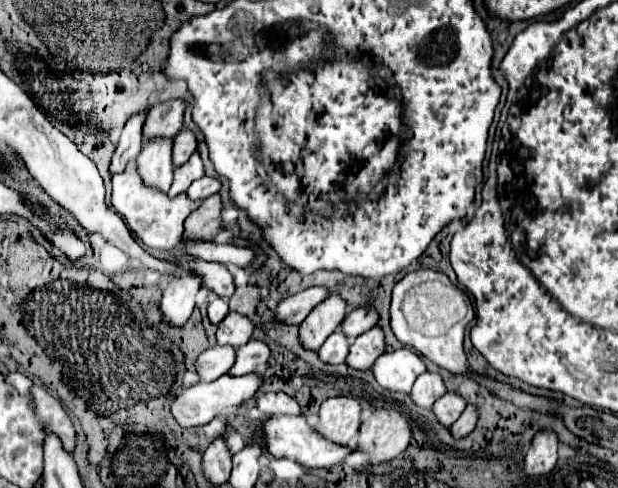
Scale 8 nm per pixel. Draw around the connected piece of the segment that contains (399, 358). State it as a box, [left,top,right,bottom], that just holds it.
[373,347,425,393]

